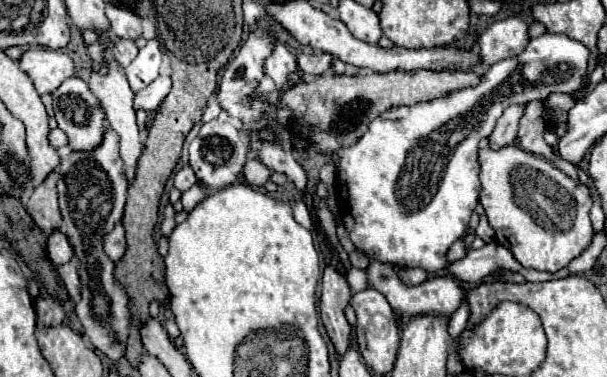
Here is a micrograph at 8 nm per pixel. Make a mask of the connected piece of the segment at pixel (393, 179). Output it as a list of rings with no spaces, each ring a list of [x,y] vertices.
[[[543,34],[531,40],[521,54],[501,60],[483,72],[475,86],[413,106],[393,106],[379,114],[355,146],[339,150],[335,190],[351,242],[381,262],[391,262],[401,268],[419,266],[429,274],[441,270],[447,264],[445,254],[449,246],[465,234],[471,214],[479,204],[481,182],[477,152],[481,138],[491,136],[503,110],[511,104],[545,100],[553,92],[575,92],[587,70],[587,58],[589,50],[583,44],[563,34]]]

